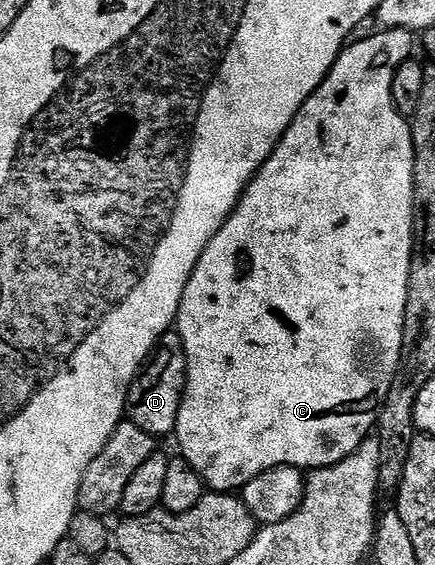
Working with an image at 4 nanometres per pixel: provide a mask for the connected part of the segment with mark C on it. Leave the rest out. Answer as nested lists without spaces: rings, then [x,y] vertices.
[[[384,28],[384,29],[383,29],[383,30],[379,30],[379,31],[380,31],[380,32],[376,32],[376,33],[374,33],[374,34],[373,34],[373,36],[368,36],[368,37],[366,37],[366,38],[365,38],[365,40],[360,40],[360,41],[358,41],[358,42],[357,42],[357,44],[355,44],[355,42],[352,42],[352,43],[349,43],[349,44],[348,44],[348,45],[347,45],[347,47],[345,47],[345,49],[344,49],[344,51],[343,51],[343,52],[341,52],[341,54],[340,54],[340,57],[338,57],[338,59],[336,59],[336,61],[335,61],[335,62],[334,62],[334,66],[333,66],[333,67],[332,67],[332,68],[331,68],[331,69],[330,69],[330,71],[329,71],[329,72],[328,72],[328,76],[327,76],[327,77],[325,77],[325,79],[324,79],[324,81],[323,81],[323,82],[322,82],[322,83],[321,83],[321,84],[320,84],[320,85],[319,85],[319,86],[318,86],[318,88],[317,88],[317,90],[316,90],[316,92],[315,92],[315,94],[313,94],[313,96],[312,96],[312,97],[311,97],[311,98],[309,98],[309,100],[307,100],[307,101],[306,101],[306,102],[305,102],[305,103],[304,103],[304,105],[302,105],[302,107],[301,107],[301,108],[300,108],[300,112],[299,112],[299,113],[297,113],[297,115],[296,115],[296,117],[295,117],[295,118],[293,118],[293,119],[292,119],[292,124],[291,124],[291,125],[289,125],[289,127],[288,127],[288,128],[287,128],[287,130],[286,130],[286,131],[285,131],[285,132],[284,132],[284,134],[283,134],[283,136],[281,136],[281,137],[280,137],[280,141],[279,141],[279,142],[278,142],[278,143],[277,143],[277,144],[276,144],[276,148],[275,148],[275,149],[273,149],[273,151],[272,151],[272,152],[271,152],[271,153],[270,153],[270,155],[268,155],[268,161],[266,161],[266,162],[265,162],[265,164],[261,164],[261,166],[260,166],[260,171],[259,171],[259,172],[257,172],[257,173],[256,173],[256,175],[255,175],[255,176],[253,176],[253,177],[252,177],[252,179],[251,179],[251,180],[249,180],[249,181],[248,181],[248,183],[247,183],[247,185],[246,185],[246,187],[245,187],[245,189],[244,189],[244,192],[243,192],[243,194],[241,194],[241,196],[240,196],[240,201],[239,201],[239,202],[237,202],[237,203],[236,203],[236,206],[235,206],[235,208],[233,208],[233,209],[232,209],[232,213],[231,213],[231,214],[230,214],[230,215],[228,215],[228,219],[227,219],[227,220],[225,220],[225,221],[224,221],[224,224],[223,224],[223,225],[222,225],[222,226],[221,226],[221,227],[220,227],[220,228],[219,228],[219,230],[218,230],[218,231],[216,231],[216,233],[215,233],[215,234],[214,234],[214,238],[213,238],[213,239],[212,239],[212,240],[211,240],[211,242],[210,242],[210,243],[208,243],[208,245],[207,245],[207,246],[205,246],[205,248],[204,248],[204,252],[203,252],[203,253],[202,253],[202,255],[201,255],[201,256],[200,256],[200,257],[199,257],[199,258],[198,258],[198,262],[197,262],[197,263],[196,263],[196,265],[195,265],[195,266],[194,266],[194,270],[193,270],[193,271],[192,271],[192,273],[191,273],[191,274],[190,274],[190,278],[189,278],[189,279],[188,279],[188,281],[187,281],[187,282],[186,282],[186,290],[185,290],[185,291],[184,291],[184,293],[183,293],[183,294],[182,294],[182,298],[181,298],[181,299],[180,299],[180,313],[178,313],[178,315],[176,315],[176,319],[175,319],[175,321],[174,321],[174,324],[175,324],[175,327],[176,327],[176,328],[177,328],[177,329],[178,329],[178,328],[179,328],[179,327],[180,327],[180,340],[181,340],[181,342],[182,342],[182,343],[184,343],[184,352],[183,352],[183,348],[182,348],[182,356],[183,356],[183,359],[184,359],[184,360],[185,360],[185,361],[186,361],[186,383],[185,383],[185,386],[184,386],[184,400],[183,400],[183,402],[182,402],[182,403],[181,403],[181,404],[180,404],[180,409],[179,409],[179,410],[178,410],[178,418],[177,418],[177,419],[176,419],[176,431],[175,431],[175,433],[174,433],[174,440],[177,440],[177,442],[178,442],[178,443],[180,443],[180,452],[179,452],[179,455],[180,455],[180,456],[181,456],[181,457],[183,457],[183,459],[185,459],[185,460],[187,460],[187,461],[188,461],[188,465],[190,465],[190,466],[191,466],[191,467],[192,467],[192,469],[193,469],[193,471],[195,471],[195,472],[196,472],[196,473],[197,473],[197,475],[199,475],[199,476],[200,476],[200,479],[201,479],[201,480],[203,480],[203,481],[204,481],[204,483],[205,483],[205,485],[207,485],[207,487],[208,487],[208,488],[209,488],[209,489],[211,489],[211,491],[212,491],[212,492],[223,492],[223,493],[225,493],[225,494],[236,494],[236,493],[239,493],[239,492],[240,492],[240,491],[241,491],[241,490],[243,490],[243,489],[244,489],[244,488],[245,488],[245,487],[246,487],[246,486],[247,486],[247,485],[248,485],[248,483],[250,483],[250,481],[251,481],[251,480],[253,480],[253,479],[254,479],[254,478],[258,478],[258,474],[262,474],[262,473],[263,473],[263,472],[265,472],[265,471],[266,471],[266,470],[270,470],[270,469],[271,469],[271,468],[298,468],[298,469],[301,469],[301,470],[315,470],[315,469],[318,469],[318,468],[332,468],[332,467],[333,467],[333,466],[335,466],[335,464],[337,464],[337,463],[338,463],[338,462],[342,462],[342,461],[343,461],[343,460],[344,460],[344,459],[346,459],[346,458],[347,458],[347,457],[348,457],[348,456],[349,456],[349,455],[350,455],[350,454],[354,454],[354,453],[355,453],[355,452],[357,452],[357,450],[358,450],[358,449],[360,449],[360,444],[361,444],[361,443],[362,443],[362,442],[363,442],[363,440],[364,440],[364,439],[366,439],[366,437],[367,437],[367,436],[368,436],[368,435],[369,435],[369,433],[371,433],[371,432],[368,432],[368,431],[370,431],[370,430],[371,430],[371,428],[373,428],[373,429],[375,429],[375,428],[376,428],[376,427],[377,427],[377,424],[378,424],[378,416],[377,416],[377,413],[379,413],[379,411],[380,411],[380,409],[381,409],[381,407],[382,407],[382,405],[383,405],[383,402],[384,402],[384,397],[385,397],[385,395],[386,395],[386,393],[387,393],[387,391],[388,391],[388,389],[389,389],[389,388],[391,388],[391,386],[392,386],[392,377],[393,377],[393,375],[394,375],[394,365],[395,365],[395,364],[396,364],[396,363],[397,363],[397,360],[398,360],[398,357],[399,357],[399,355],[400,355],[400,347],[401,347],[401,346],[402,346],[402,338],[403,338],[403,337],[404,337],[404,303],[405,303],[405,302],[406,302],[406,298],[407,298],[407,297],[408,297],[408,279],[409,279],[409,278],[410,278],[410,258],[411,258],[411,257],[412,257],[412,242],[413,242],[413,231],[412,231],[412,190],[413,190],[413,188],[412,188],[412,160],[413,160],[413,156],[414,156],[414,146],[413,146],[413,145],[412,145],[412,142],[411,142],[411,138],[410,138],[410,136],[409,136],[409,135],[408,135],[408,134],[402,134],[402,136],[399,136],[399,134],[398,134],[398,133],[396,133],[396,132],[392,132],[392,123],[394,123],[394,122],[395,122],[395,120],[398,120],[398,113],[397,113],[397,110],[396,110],[396,106],[395,106],[395,104],[393,104],[393,103],[392,103],[392,79],[393,79],[393,78],[395,78],[395,77],[396,77],[396,71],[398,71],[398,69],[400,69],[400,65],[401,65],[401,64],[403,64],[403,63],[404,63],[404,61],[405,61],[405,60],[407,60],[407,59],[409,59],[409,57],[411,57],[411,56],[412,56],[412,55],[413,55],[413,52],[414,52],[414,36],[413,36],[413,33],[411,33],[411,32],[409,32],[409,31],[408,31],[408,29],[407,29],[407,28]]]

